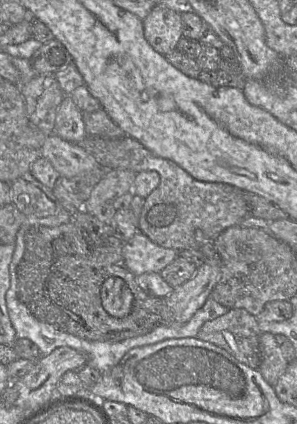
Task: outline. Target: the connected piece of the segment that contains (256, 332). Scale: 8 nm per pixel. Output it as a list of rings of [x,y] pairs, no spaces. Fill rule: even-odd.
[[[229,309],[222,316],[205,322],[196,338],[224,349],[250,368],[258,369],[261,334],[255,316],[245,309]]]

